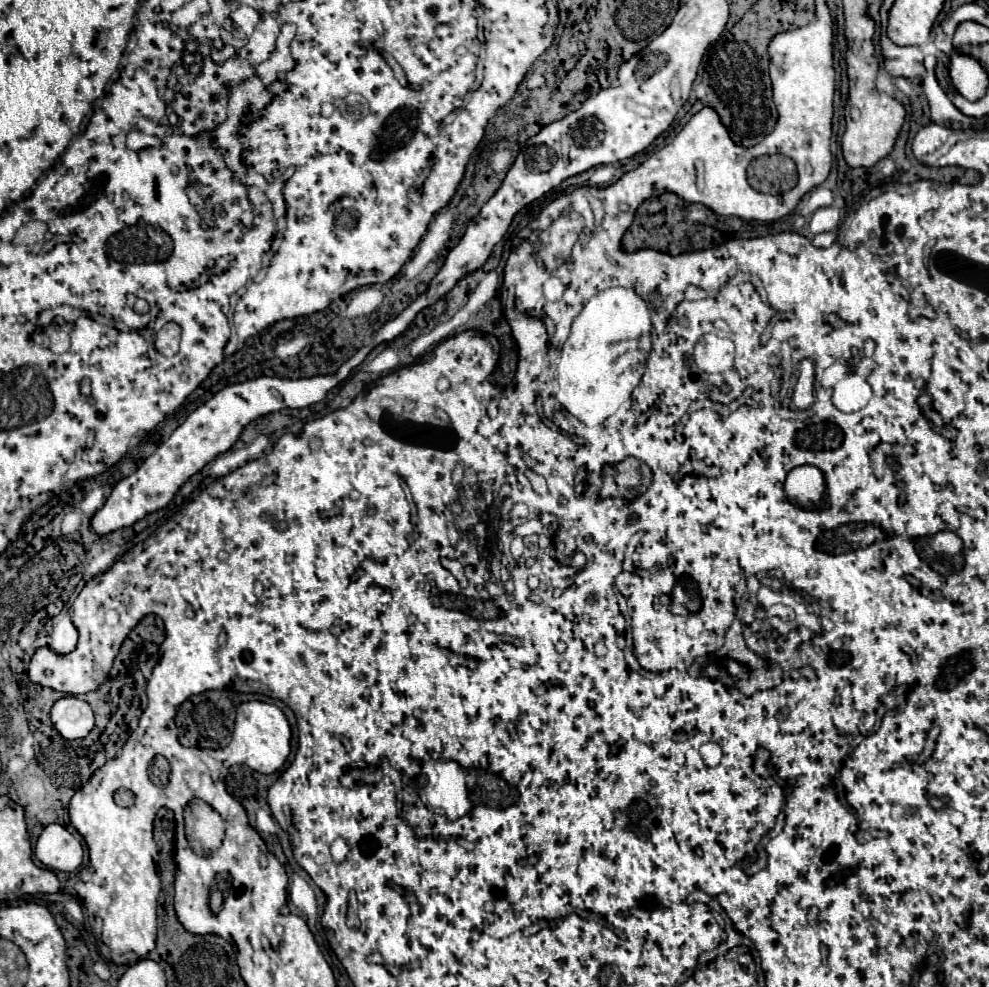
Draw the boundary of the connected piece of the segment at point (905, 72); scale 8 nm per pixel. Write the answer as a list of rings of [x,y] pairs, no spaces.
[[[882,29],[882,41],[884,41],[884,67],[894,77],[918,77],[924,73],[924,53],[916,45],[900,47],[894,41],[888,39],[886,31]]]

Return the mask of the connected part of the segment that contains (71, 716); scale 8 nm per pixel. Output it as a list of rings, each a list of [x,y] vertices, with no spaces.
[[[78,697],[58,699],[50,715],[58,733],[68,741],[84,739],[94,727],[94,713],[90,711],[90,705]]]

